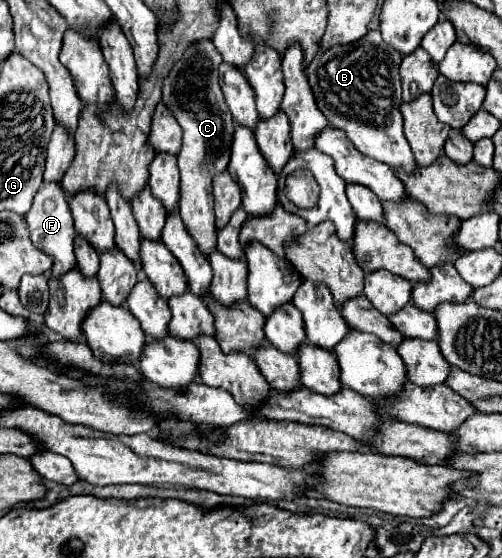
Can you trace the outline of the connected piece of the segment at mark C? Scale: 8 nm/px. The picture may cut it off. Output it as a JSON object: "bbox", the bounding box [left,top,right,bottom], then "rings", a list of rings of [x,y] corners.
{"bbox":[164,41,234,255],"rings":[[[196,41],[184,51],[184,57],[172,65],[172,73],[168,73],[164,81],[164,103],[176,117],[178,125],[182,127],[182,149],[178,153],[178,167],[180,167],[180,217],[186,223],[190,235],[198,243],[200,251],[208,255],[216,247],[216,225],[212,213],[212,179],[216,173],[222,173],[230,161],[232,149],[232,135],[234,135],[234,121],[228,113],[228,105],[222,97],[218,85],[218,67],[222,63],[220,51],[212,45],[212,41]]]}

